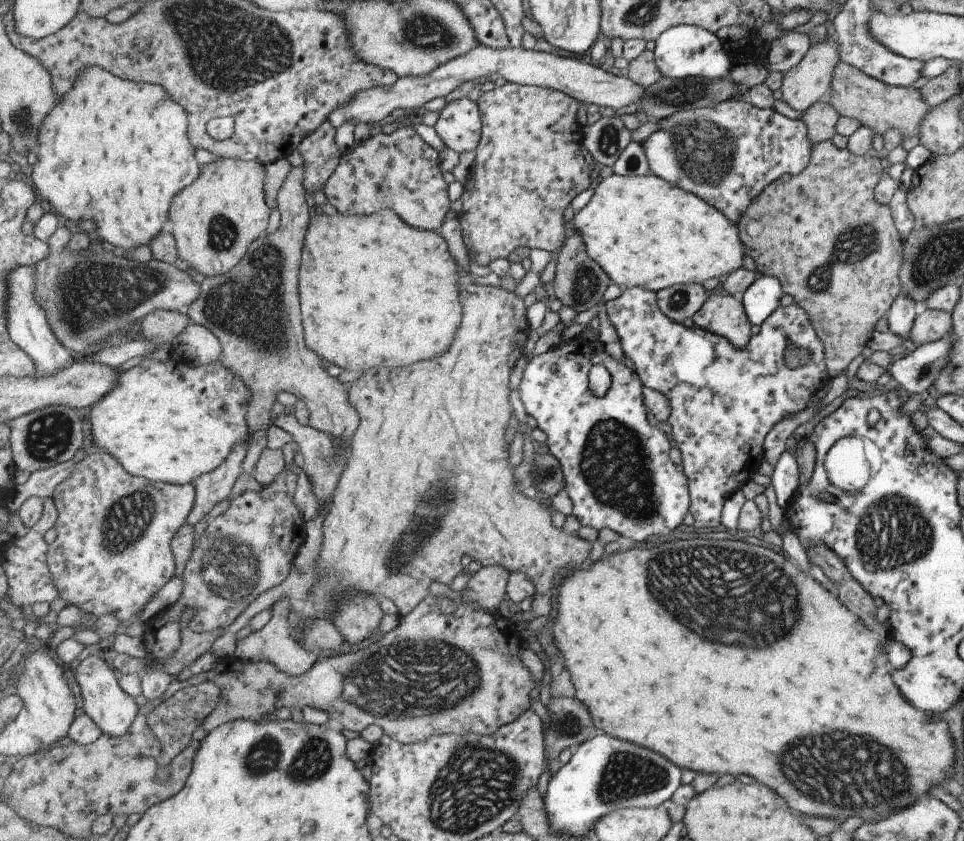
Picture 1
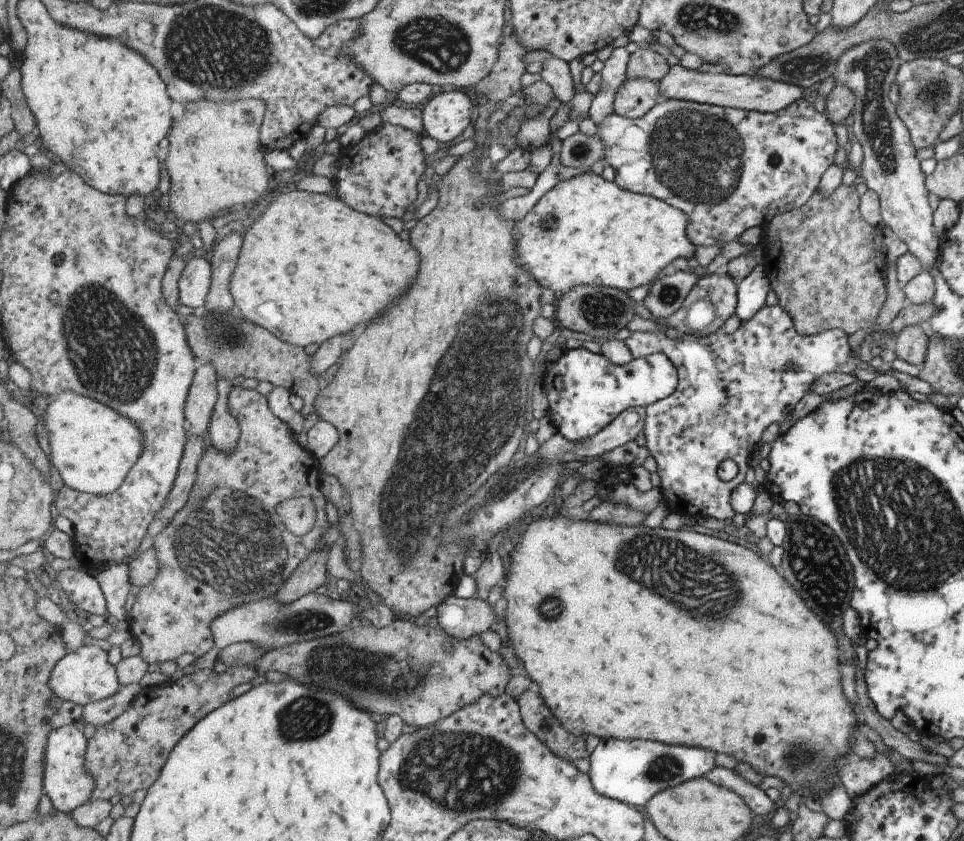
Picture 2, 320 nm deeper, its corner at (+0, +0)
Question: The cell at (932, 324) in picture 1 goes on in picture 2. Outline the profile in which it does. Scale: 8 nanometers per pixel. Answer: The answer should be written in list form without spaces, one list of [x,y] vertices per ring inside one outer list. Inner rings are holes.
[[[908,325],[902,328],[895,336],[893,350],[896,358],[919,366],[925,362],[926,346],[928,338],[926,337],[924,325]]]

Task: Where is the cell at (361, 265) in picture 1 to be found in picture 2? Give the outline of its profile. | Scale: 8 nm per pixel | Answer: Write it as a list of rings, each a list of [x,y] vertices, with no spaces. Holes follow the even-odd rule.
[[[283,191],[262,210],[259,218],[254,220],[244,234],[243,244],[240,246],[240,255],[237,266],[232,274],[231,292],[236,302],[236,309],[248,321],[253,321],[258,325],[268,328],[273,334],[282,337],[284,341],[290,342],[297,346],[309,346],[317,342],[321,346],[327,339],[337,335],[345,335],[351,332],[355,327],[365,326],[367,322],[375,316],[379,316],[395,298],[399,298],[407,286],[413,284],[417,272],[419,272],[419,254],[417,250],[401,240],[391,226],[387,226],[379,217],[374,218],[368,213],[350,207],[339,196],[329,196],[328,194],[308,193],[307,191]]]

